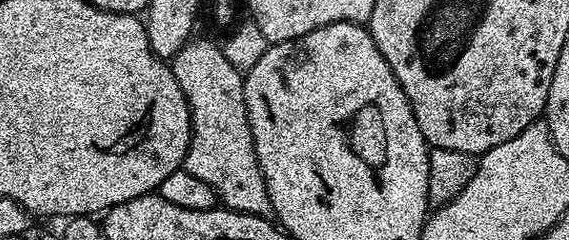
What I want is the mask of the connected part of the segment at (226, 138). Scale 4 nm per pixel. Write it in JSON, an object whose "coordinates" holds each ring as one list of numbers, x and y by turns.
{"coordinates":[[254,20,244,21,232,29,235,30,225,41,222,51,210,39,191,38,174,54,172,70,190,106,190,144,184,169,192,173,192,177,200,177,204,185,213,187,221,206,240,213,266,215,270,211,270,198,256,161,242,81,243,73,260,61,269,43]]}

